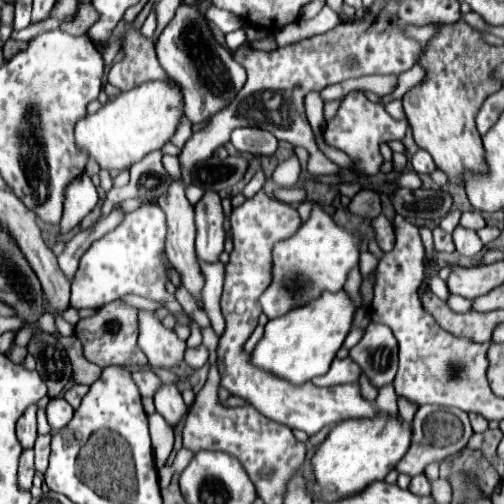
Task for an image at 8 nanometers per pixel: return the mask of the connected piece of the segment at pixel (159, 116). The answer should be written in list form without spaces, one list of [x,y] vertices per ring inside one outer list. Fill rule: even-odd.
[[[172,78],[156,82],[148,80],[128,92],[120,92],[96,114],[82,118],[76,124],[76,142],[100,164],[100,168],[128,170],[148,152],[160,150],[166,142],[170,142],[182,120],[182,114],[180,86]]]

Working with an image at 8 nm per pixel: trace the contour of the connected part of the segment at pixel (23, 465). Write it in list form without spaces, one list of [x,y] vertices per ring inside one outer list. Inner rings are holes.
[[[24,450],[20,456],[20,468],[18,468],[18,484],[22,490],[32,488],[34,478],[34,450]]]

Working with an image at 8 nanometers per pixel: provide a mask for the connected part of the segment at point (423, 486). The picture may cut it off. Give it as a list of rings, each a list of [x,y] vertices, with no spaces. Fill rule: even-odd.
[[[424,474],[412,478],[408,490],[410,490],[412,494],[416,494],[416,496],[430,496],[430,484],[428,484],[428,478],[426,478]]]

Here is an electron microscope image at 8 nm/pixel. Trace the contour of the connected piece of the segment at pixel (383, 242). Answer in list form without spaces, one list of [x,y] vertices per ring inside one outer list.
[[[380,214],[378,218],[374,218],[372,228],[382,252],[390,252],[394,248],[394,232],[392,232],[392,222],[386,218],[386,214]]]

